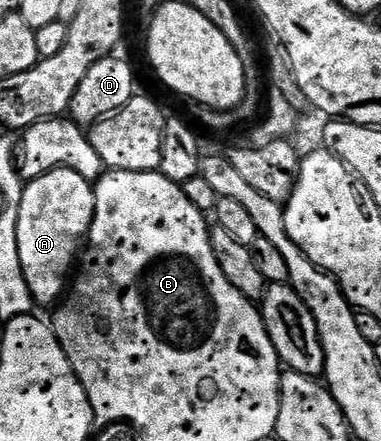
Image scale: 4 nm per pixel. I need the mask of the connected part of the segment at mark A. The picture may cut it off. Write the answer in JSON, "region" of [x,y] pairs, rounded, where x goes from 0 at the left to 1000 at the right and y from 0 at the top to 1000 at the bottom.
{"region":[[[150,379],[60,422],[47,467],[45,546],[63,633],[102,698],[139,698],[165,676],[220,544],[236,528],[244,490],[247,415],[210,401],[189,379]]]}

